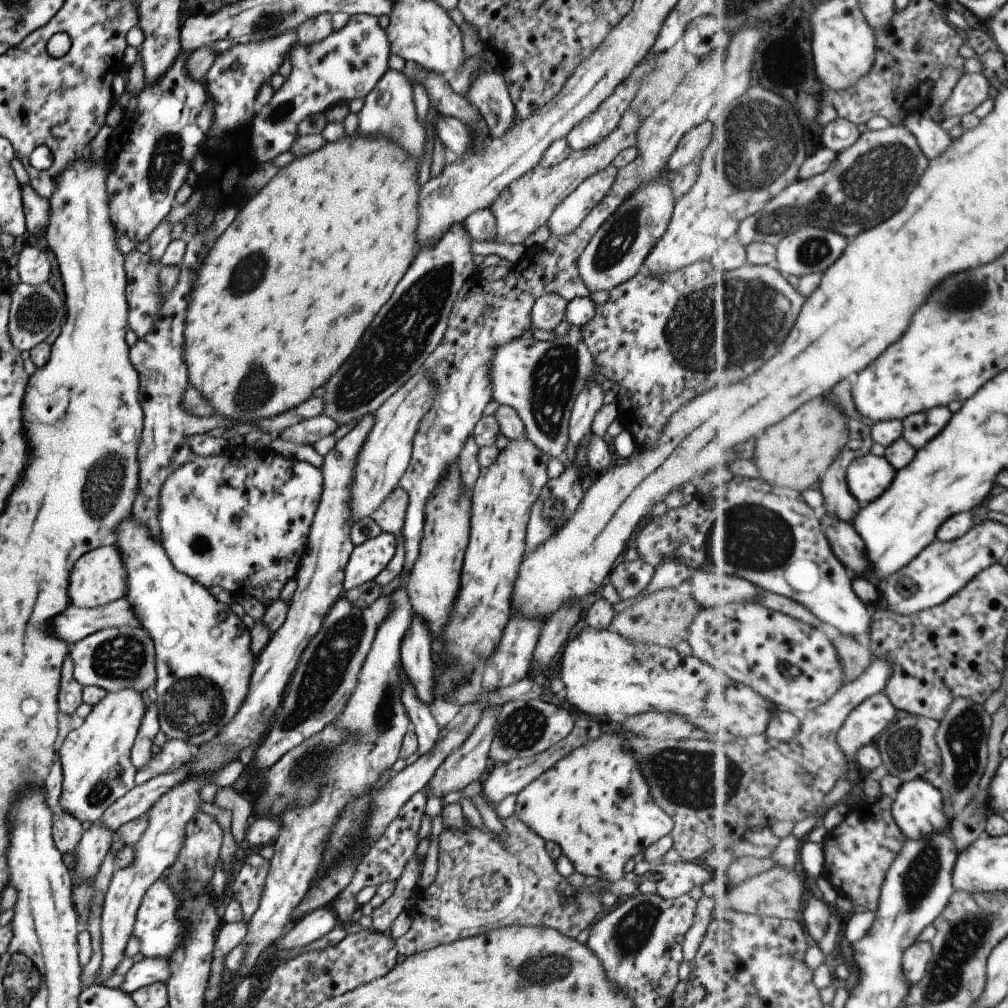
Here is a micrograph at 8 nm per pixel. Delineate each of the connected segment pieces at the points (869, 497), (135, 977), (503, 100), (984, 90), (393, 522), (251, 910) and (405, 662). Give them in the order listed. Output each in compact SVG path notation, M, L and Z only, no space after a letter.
M868 454L852 462L847 476L850 491L859 504L866 507L893 486L896 474L896 468L886 455Z
M144 958L136 962L124 976L124 982L120 989L128 995L136 993L143 987L155 983L167 983L170 979L169 960L162 958Z
M485 70L479 77L474 77L464 98L480 112L493 137L504 135L517 120L517 113L510 99L507 85L496 72Z
M984 73L966 74L954 90L951 102L946 104L945 116L966 116L991 98L992 84L988 76Z
M399 486L389 495L389 498L370 517L378 524L381 532L400 537L409 506L408 494Z
M255 850L254 854L243 860L241 866L238 866L238 872L231 878L234 881L234 901L240 904L244 921L250 921L258 909L270 866L270 861L265 860Z
M415 614L402 640L401 668L415 689L416 699L428 706L434 702L434 662L429 627Z

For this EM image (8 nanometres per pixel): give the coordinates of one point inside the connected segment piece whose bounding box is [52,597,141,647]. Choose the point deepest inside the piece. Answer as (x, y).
(75, 624)

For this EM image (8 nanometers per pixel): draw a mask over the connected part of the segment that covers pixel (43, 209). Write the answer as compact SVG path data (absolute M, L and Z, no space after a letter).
M22 185L23 212L25 226L29 236L45 236L45 229L49 220L49 200L40 197L30 186Z

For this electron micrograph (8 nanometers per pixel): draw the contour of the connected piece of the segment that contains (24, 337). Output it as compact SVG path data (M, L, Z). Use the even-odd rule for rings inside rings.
M46 282L34 287L25 283L15 286L9 309L9 338L18 351L30 351L43 342L50 334L55 334L65 322L67 313L65 302Z

